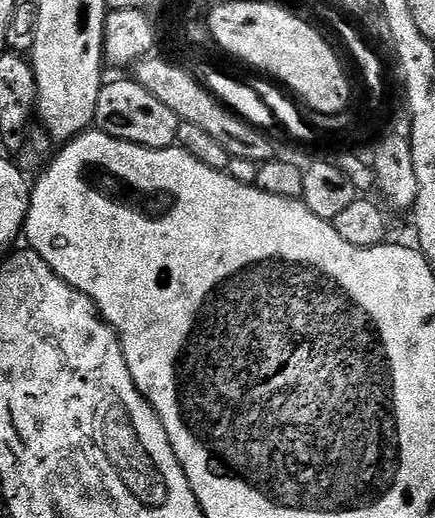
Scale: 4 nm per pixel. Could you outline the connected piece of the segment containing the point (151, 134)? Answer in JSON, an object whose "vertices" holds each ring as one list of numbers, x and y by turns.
{"vertices":[[133,78,104,83,97,98,94,127,113,138,142,148,176,147,180,123,179,116,173,114,173,110,169,110,169,106,165,106,157,94,149,94,149,90,145,90,145,86]]}

